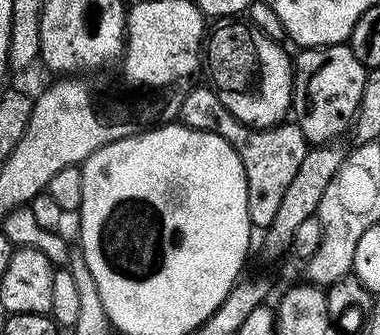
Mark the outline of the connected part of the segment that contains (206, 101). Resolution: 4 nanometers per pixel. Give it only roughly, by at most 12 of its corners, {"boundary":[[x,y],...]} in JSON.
{"boundary":[[188,90],[182,117],[236,148],[248,218],[268,226],[310,148],[299,124],[249,128],[215,92]]}

